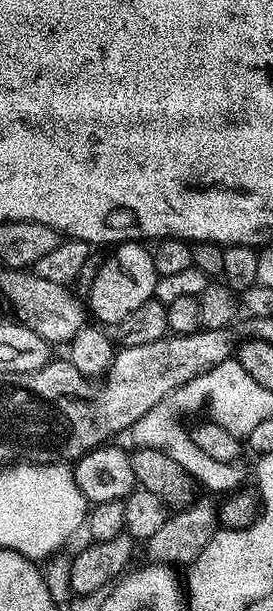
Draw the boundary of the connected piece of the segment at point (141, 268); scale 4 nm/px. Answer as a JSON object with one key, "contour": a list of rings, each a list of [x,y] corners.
{"contour":[[[122,242],[111,251],[112,255],[101,264],[88,286],[86,306],[93,319],[97,318],[105,327],[115,327],[130,312],[142,308],[142,304],[153,301],[156,293],[156,279],[151,249],[139,242]]]}

